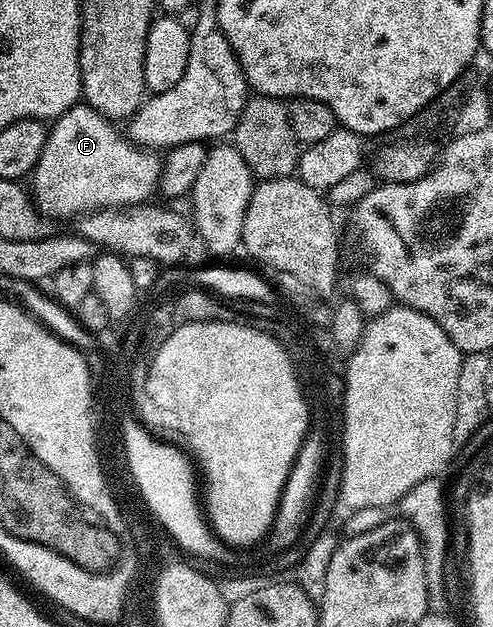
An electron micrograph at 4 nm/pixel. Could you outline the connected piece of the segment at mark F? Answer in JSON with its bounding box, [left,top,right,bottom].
[30,103,161,219]

